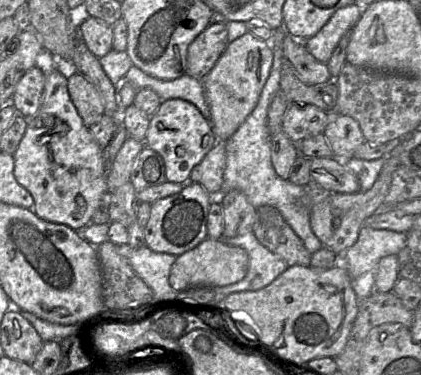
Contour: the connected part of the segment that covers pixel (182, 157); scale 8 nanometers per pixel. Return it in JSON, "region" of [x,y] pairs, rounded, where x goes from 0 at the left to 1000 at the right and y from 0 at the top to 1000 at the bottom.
{"region":[[[425,261],[382,272],[356,312],[344,365],[344,389],[371,403],[390,427],[394,483],[435,491],[451,485],[458,445],[480,429],[515,379],[499,323],[485,315],[463,280]]]}

